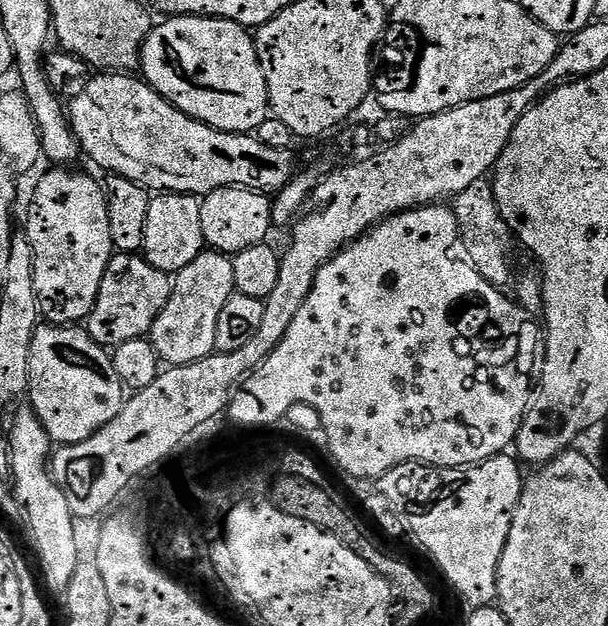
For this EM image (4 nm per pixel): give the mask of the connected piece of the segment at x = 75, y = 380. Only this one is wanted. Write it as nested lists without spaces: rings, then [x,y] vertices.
[[[38,325],[31,340],[27,402],[49,433],[50,442],[74,446],[95,436],[95,432],[119,416],[126,401],[127,390],[115,372],[110,351],[100,346],[88,329],[76,325]]]

